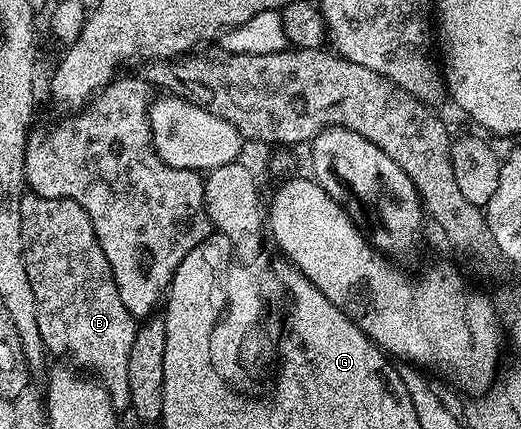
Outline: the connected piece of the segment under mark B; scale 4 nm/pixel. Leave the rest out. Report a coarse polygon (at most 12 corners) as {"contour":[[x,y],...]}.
{"contour":[[72,199],[19,204],[37,329],[131,405],[137,321]]}

